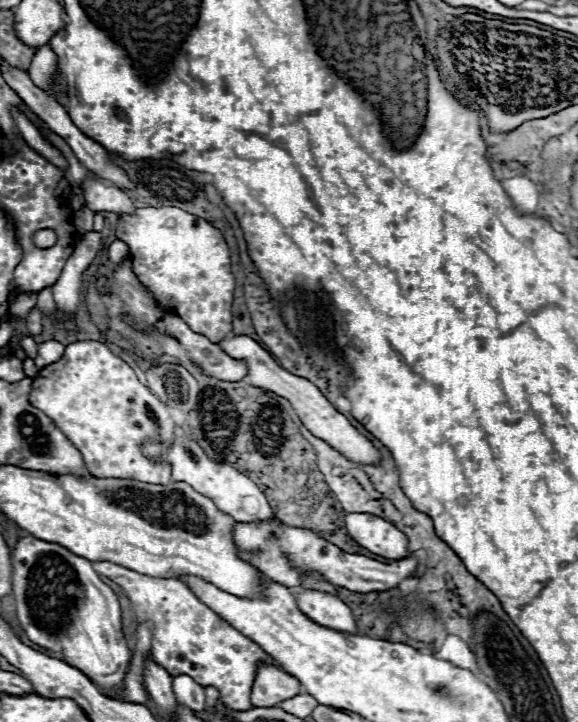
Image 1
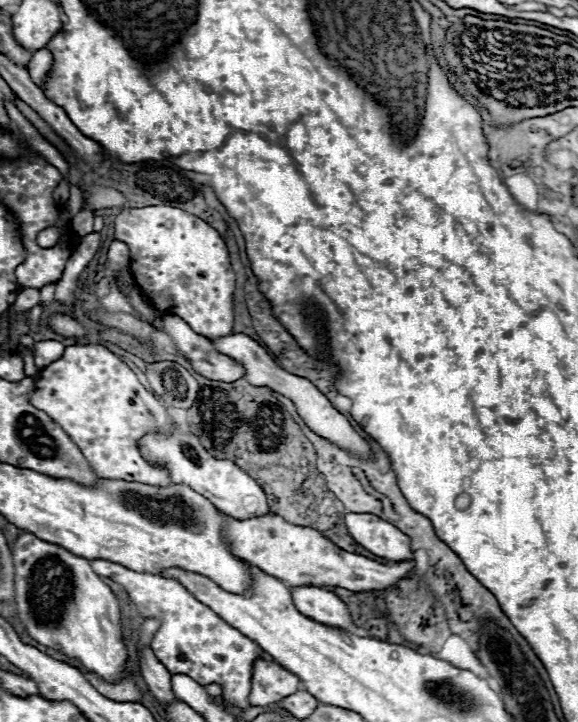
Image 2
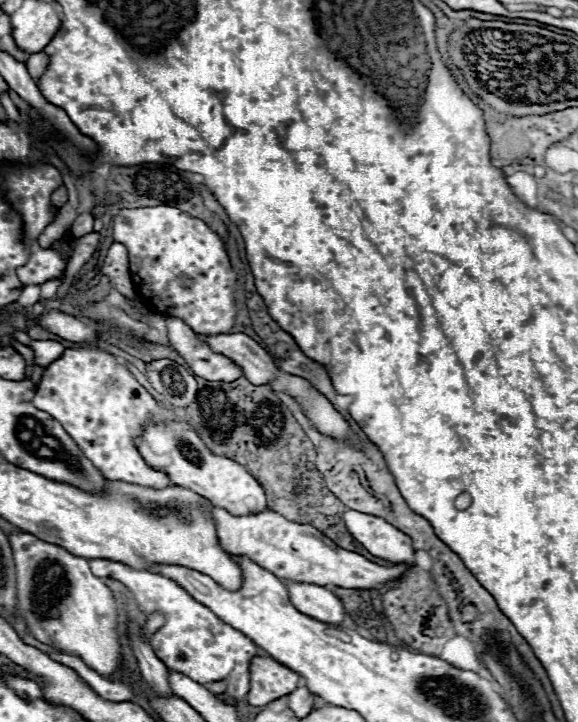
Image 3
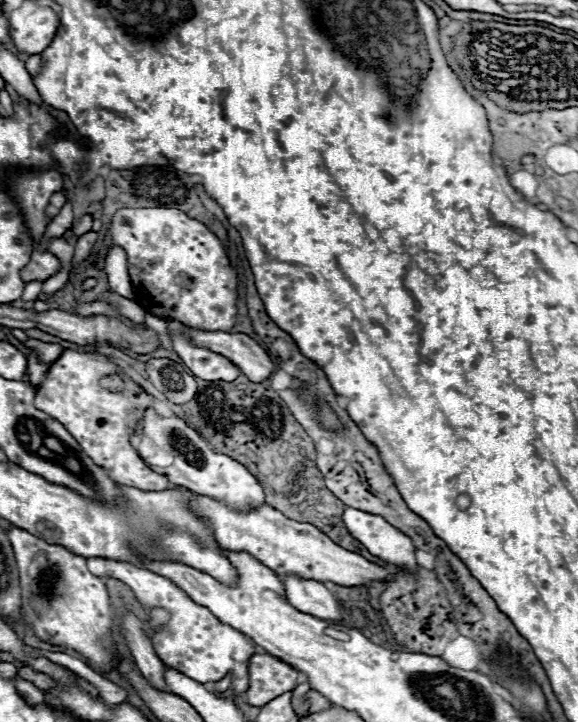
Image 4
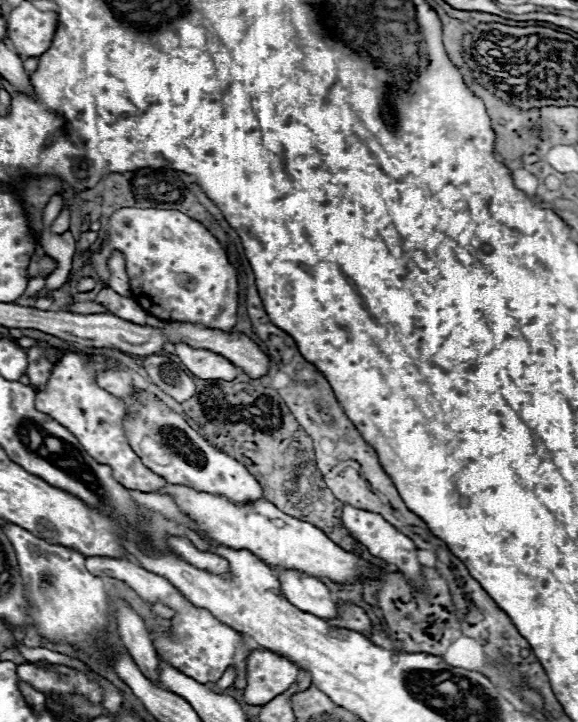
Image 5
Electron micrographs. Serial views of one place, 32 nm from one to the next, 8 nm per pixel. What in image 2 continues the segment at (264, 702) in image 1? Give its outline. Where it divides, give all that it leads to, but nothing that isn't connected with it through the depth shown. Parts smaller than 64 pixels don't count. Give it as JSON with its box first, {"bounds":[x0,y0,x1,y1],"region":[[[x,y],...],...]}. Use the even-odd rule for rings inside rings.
{"bounds":[250,660,300,706],"region":[[[256,660],[254,662],[254,676],[252,676],[252,692],[250,704],[252,706],[272,706],[294,692],[298,692],[300,680],[284,670],[276,662]]]}

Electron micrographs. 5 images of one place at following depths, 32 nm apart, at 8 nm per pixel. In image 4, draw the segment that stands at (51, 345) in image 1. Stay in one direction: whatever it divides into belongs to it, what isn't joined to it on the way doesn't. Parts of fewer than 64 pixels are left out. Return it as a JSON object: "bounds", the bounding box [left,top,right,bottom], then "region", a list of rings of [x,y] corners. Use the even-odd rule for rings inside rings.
{"bounds":[24,340,64,364],"region":[[[26,340],[24,346],[32,348],[38,352],[38,360],[42,360],[44,364],[52,364],[54,360],[58,360],[58,356],[64,352],[64,348],[60,344],[52,344],[52,342],[42,342],[42,340]]]}

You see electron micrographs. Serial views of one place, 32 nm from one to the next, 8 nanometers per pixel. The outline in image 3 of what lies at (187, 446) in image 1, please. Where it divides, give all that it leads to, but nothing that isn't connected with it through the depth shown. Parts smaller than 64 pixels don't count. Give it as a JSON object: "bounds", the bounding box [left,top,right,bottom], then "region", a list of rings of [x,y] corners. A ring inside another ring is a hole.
{"bounds":[134,420,266,516],"region":[[[168,420],[162,426],[148,426],[146,432],[134,440],[134,444],[152,468],[164,470],[170,476],[172,484],[194,490],[212,504],[226,508],[234,516],[250,516],[250,512],[262,512],[262,508],[266,508],[264,488],[234,460],[214,456],[198,438],[198,434],[184,428],[180,422]]]}

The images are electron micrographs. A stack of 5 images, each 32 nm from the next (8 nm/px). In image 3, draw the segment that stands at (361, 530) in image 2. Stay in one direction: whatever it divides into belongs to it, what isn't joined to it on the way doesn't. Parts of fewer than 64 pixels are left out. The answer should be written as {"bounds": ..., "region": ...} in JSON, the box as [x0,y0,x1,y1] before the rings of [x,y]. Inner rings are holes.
{"bounds":[344,510,414,564],"region":[[[348,510],[344,514],[344,522],[354,540],[358,540],[370,554],[396,564],[414,564],[412,540],[386,520]]]}

